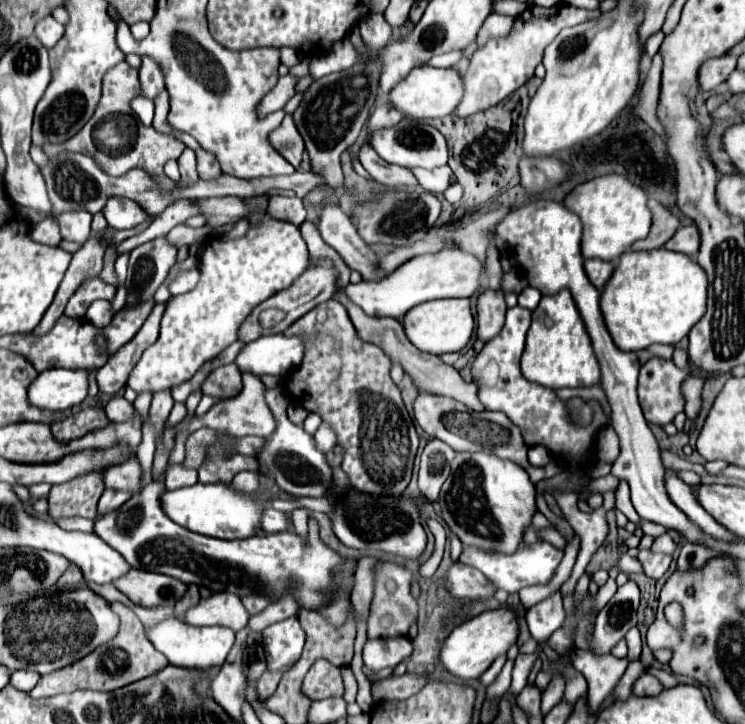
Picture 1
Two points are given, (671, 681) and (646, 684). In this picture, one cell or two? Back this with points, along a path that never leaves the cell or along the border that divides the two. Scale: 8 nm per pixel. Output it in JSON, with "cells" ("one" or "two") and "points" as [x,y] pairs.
{"cells":"two","points":[[646,672],[652,674],[653,676],[656,676],[656,678],[658,678],[660,682],[662,682],[662,685],[665,689]]}

